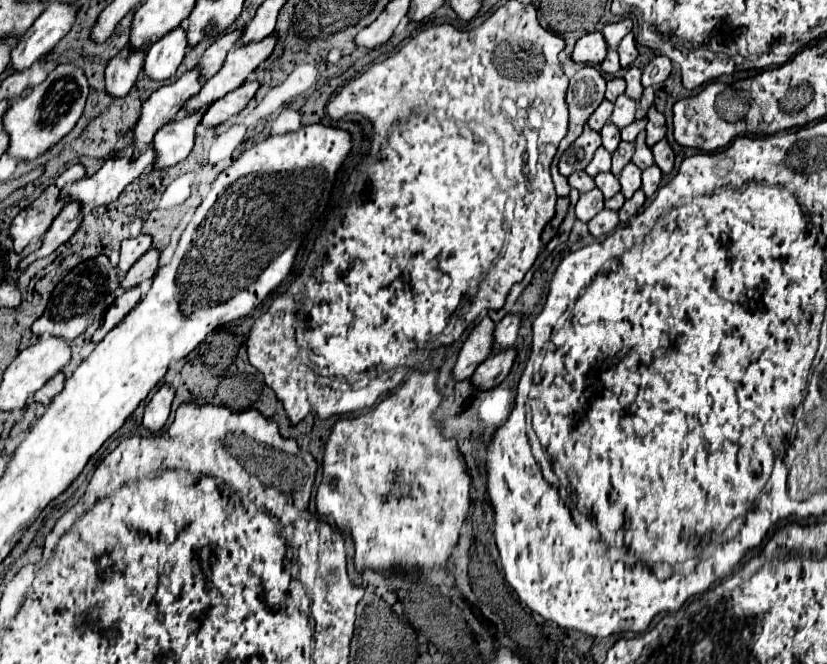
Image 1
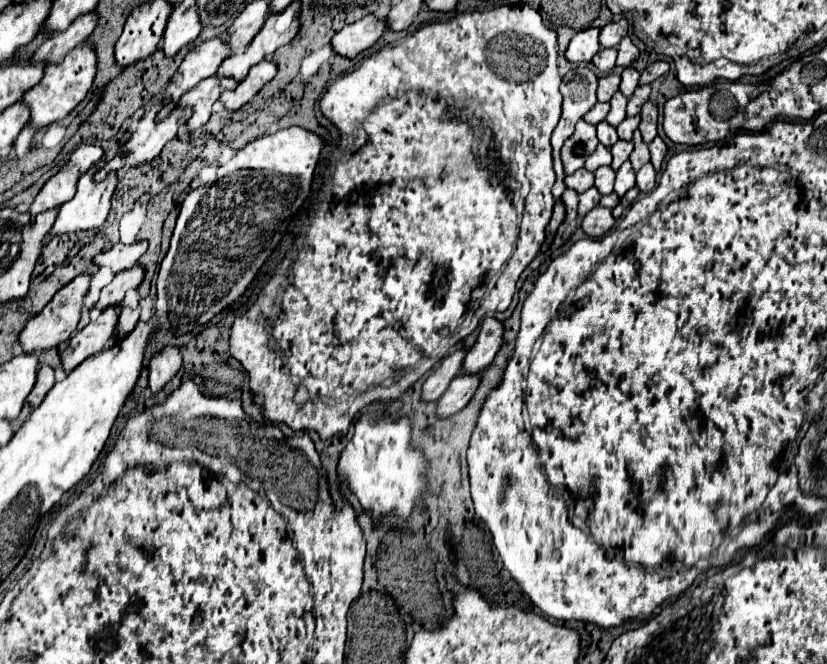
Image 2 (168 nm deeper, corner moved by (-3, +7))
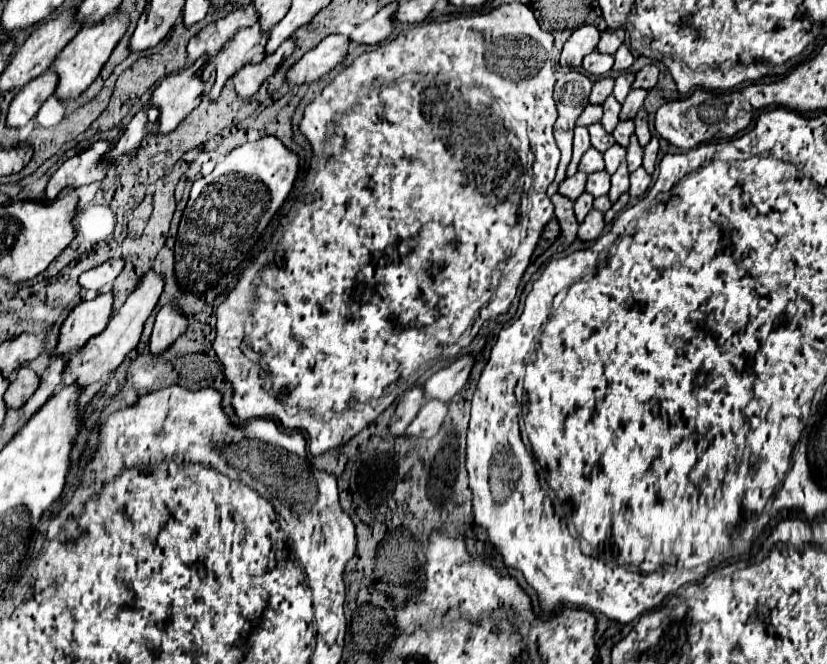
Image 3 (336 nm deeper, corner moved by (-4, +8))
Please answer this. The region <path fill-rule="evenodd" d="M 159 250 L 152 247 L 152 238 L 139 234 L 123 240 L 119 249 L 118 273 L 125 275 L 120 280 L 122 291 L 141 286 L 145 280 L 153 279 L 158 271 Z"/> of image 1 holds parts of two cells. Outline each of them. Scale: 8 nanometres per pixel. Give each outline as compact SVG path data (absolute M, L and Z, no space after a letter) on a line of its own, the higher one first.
M145 234L123 240L119 249L118 273L127 275L133 264L143 257L150 248L152 248L152 238Z
M152 247L143 255L133 267L131 267L123 280L120 280L120 289L122 291L141 286L145 280L153 279L158 271L159 250Z

